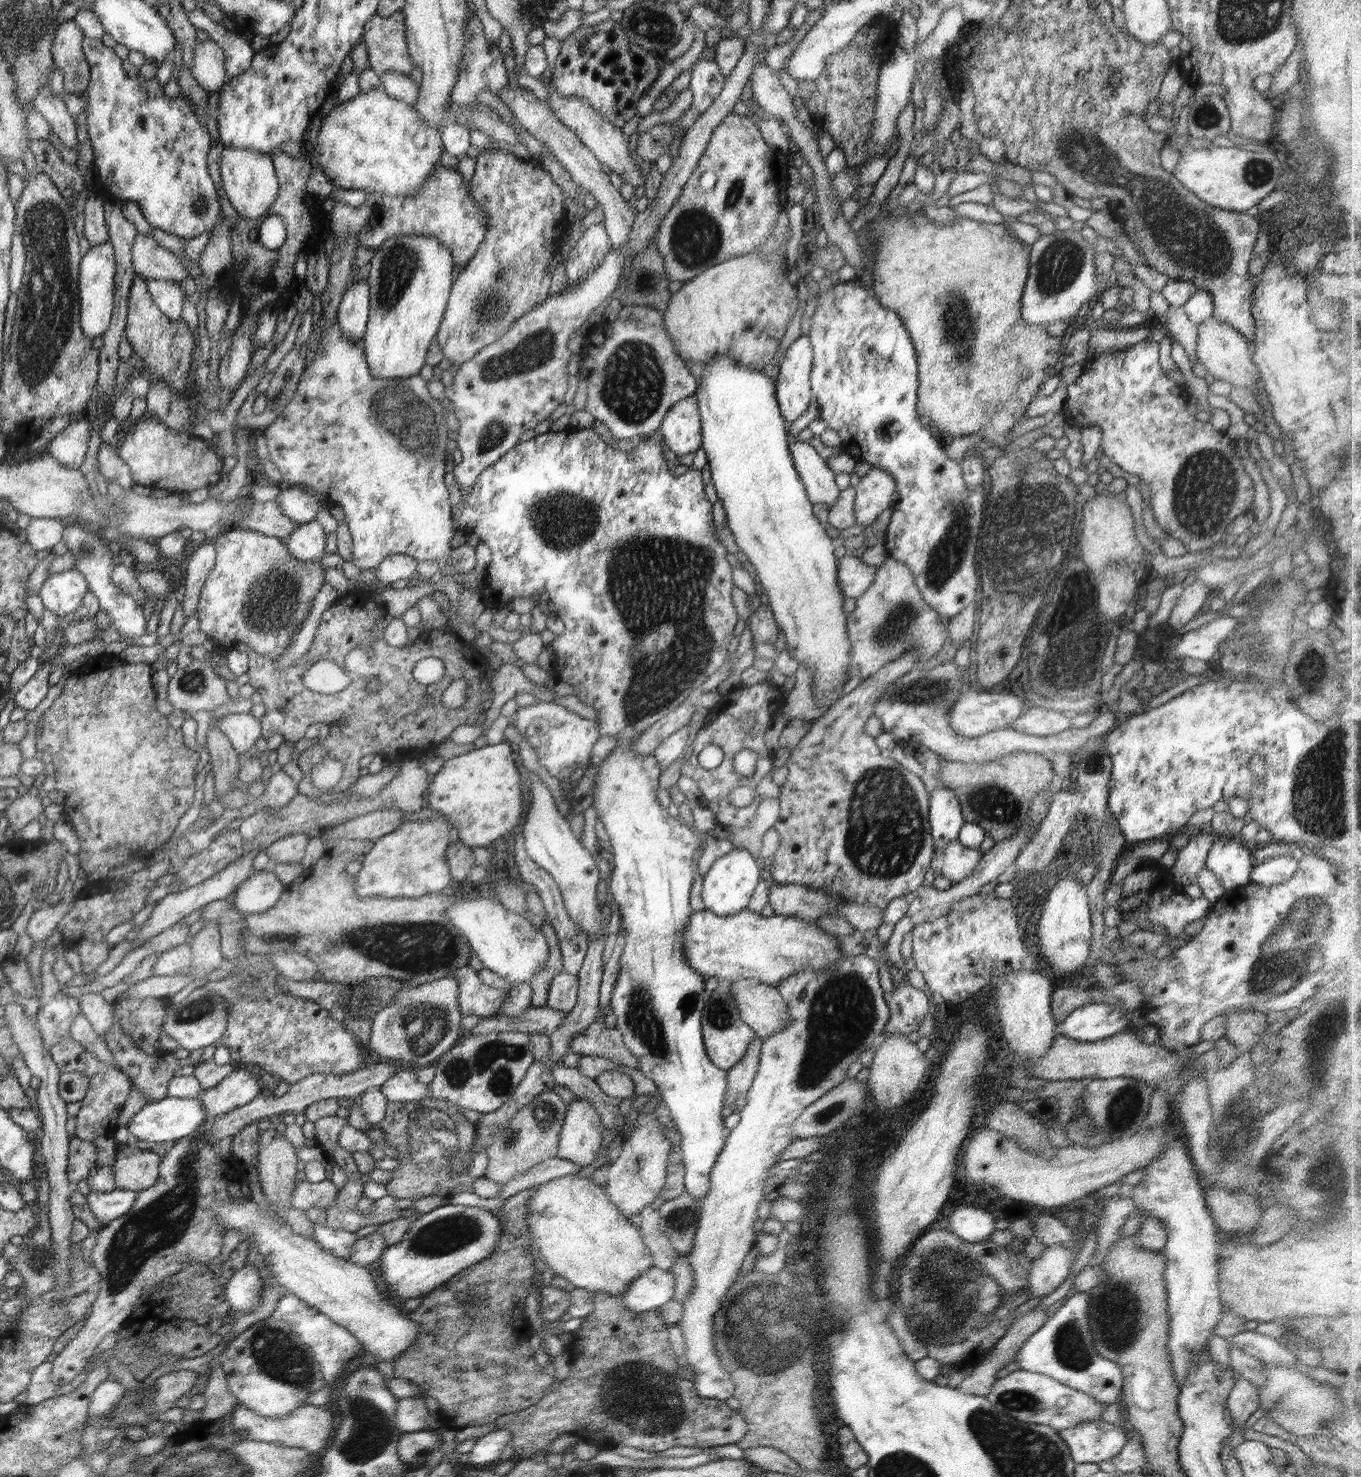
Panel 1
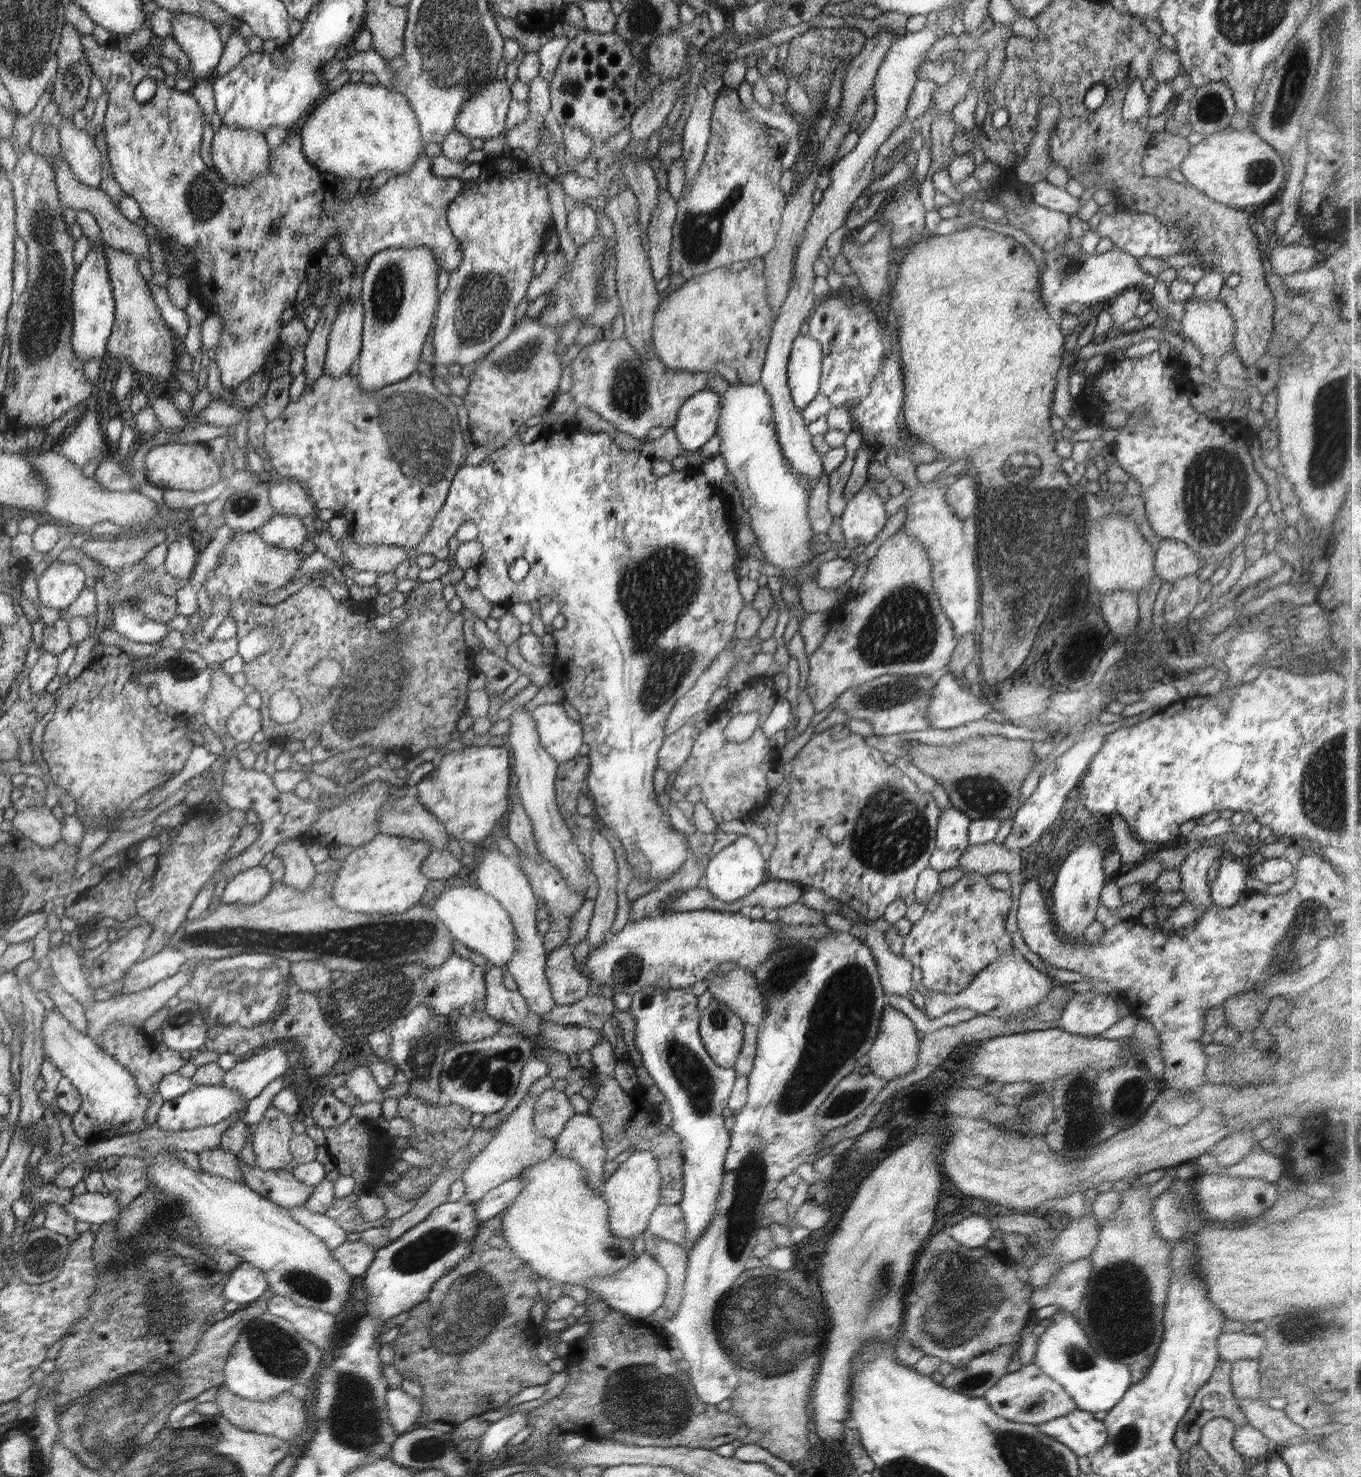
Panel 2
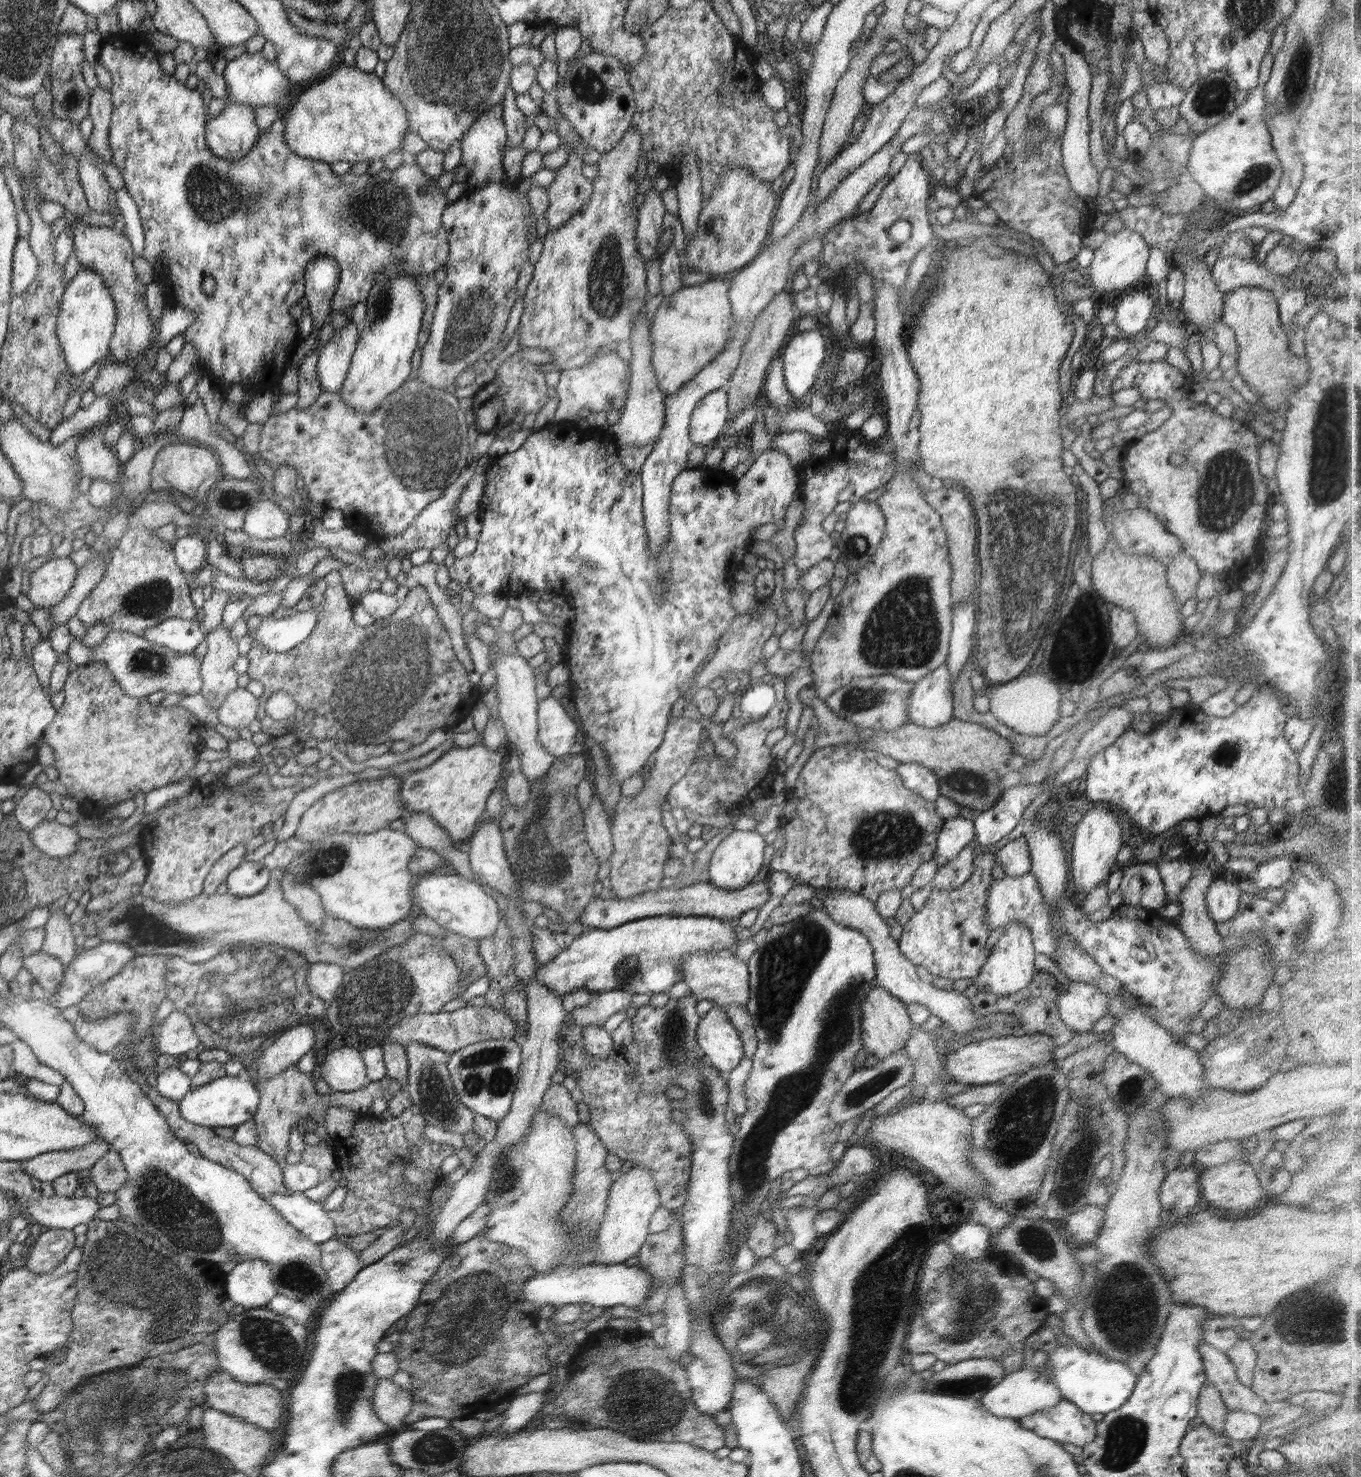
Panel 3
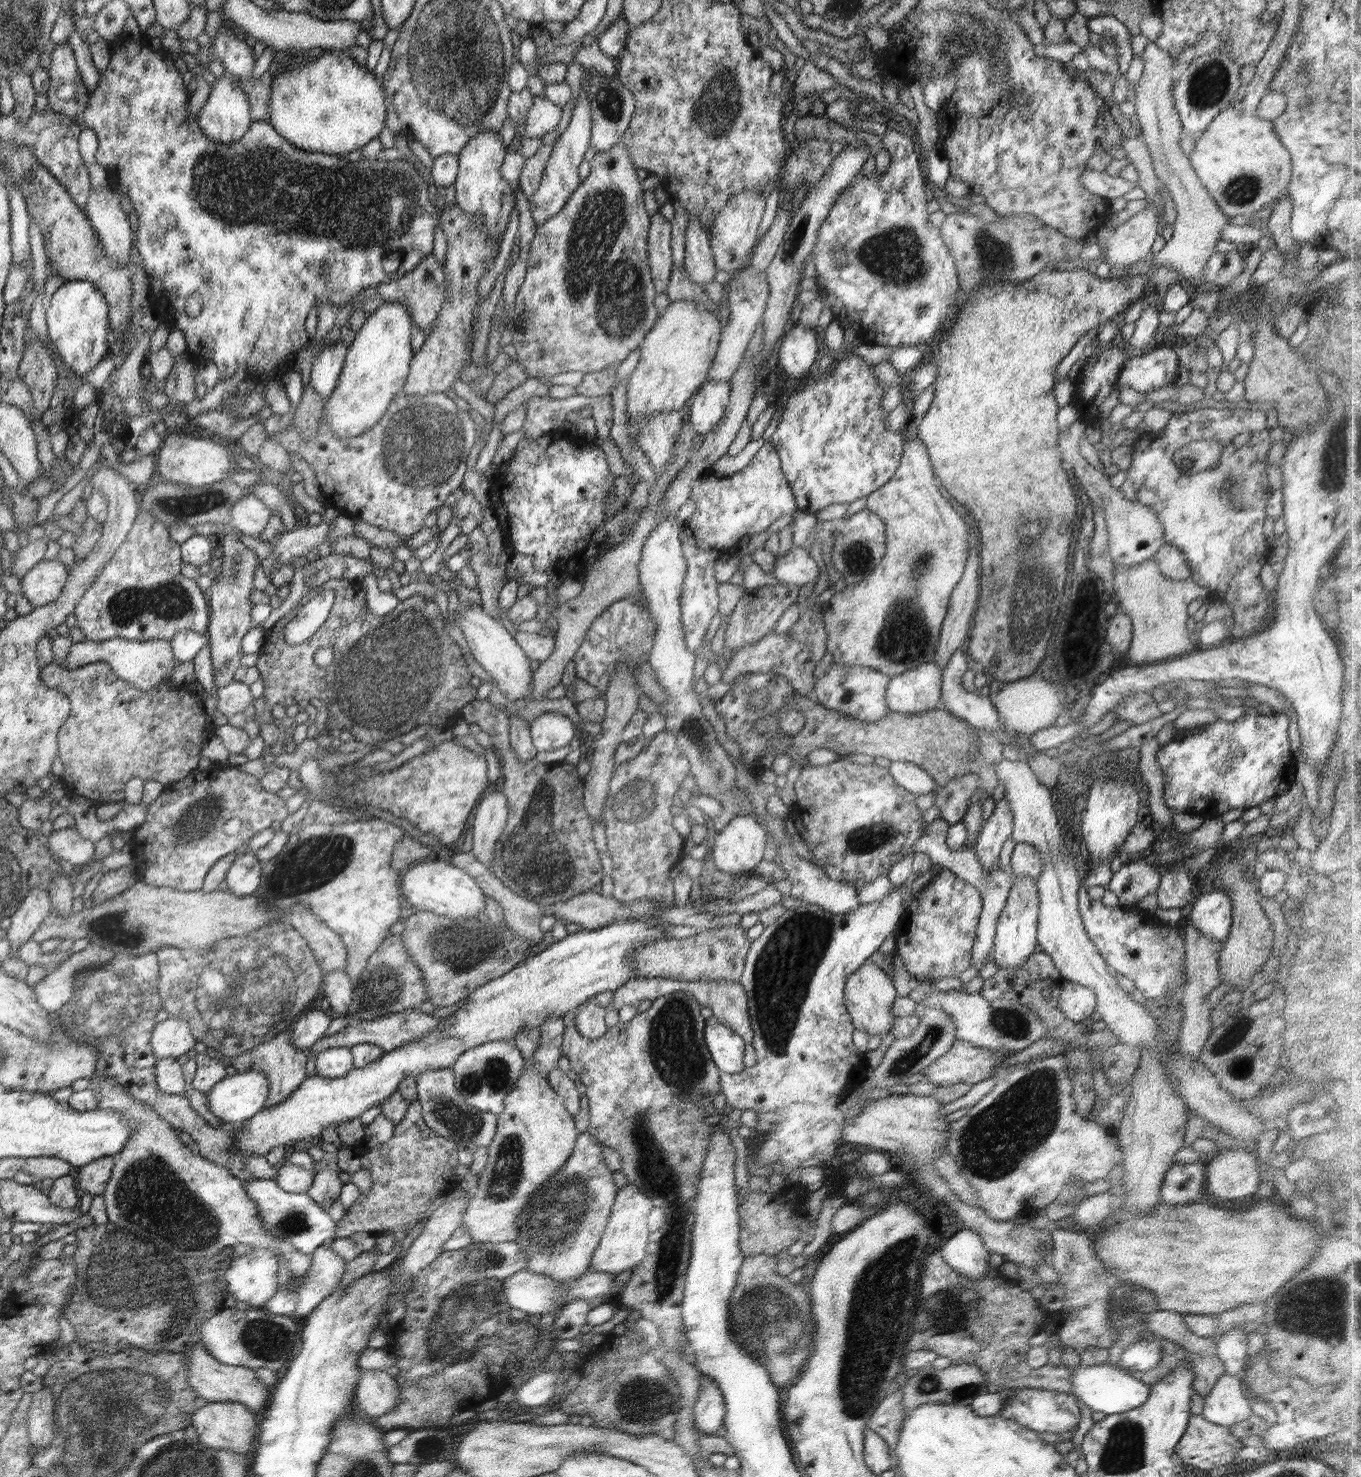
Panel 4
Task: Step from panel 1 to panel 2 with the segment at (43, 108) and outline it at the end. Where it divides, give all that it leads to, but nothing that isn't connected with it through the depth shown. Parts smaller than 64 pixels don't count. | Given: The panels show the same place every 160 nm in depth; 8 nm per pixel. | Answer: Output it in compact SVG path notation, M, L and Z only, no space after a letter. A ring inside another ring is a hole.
M57 114L59 145L75 177L82 184L99 188L102 156L96 141L86 129L76 128L68 117Z

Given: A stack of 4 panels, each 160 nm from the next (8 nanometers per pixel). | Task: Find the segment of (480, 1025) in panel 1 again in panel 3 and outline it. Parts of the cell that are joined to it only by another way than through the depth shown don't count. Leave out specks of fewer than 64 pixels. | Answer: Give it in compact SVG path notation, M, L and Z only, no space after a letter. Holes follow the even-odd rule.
M625 990L591 993L590 1000L568 1012L568 1019L578 1026L603 1026L612 1014L627 1009L632 1000L632 993Z

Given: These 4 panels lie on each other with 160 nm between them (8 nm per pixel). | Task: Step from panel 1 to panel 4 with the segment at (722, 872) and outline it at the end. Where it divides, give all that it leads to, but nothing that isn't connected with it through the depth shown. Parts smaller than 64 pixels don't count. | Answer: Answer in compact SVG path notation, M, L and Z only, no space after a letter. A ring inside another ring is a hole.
M753 815L736 816L724 828L719 828L710 862L716 869L728 874L751 874L763 860L767 843L765 828Z

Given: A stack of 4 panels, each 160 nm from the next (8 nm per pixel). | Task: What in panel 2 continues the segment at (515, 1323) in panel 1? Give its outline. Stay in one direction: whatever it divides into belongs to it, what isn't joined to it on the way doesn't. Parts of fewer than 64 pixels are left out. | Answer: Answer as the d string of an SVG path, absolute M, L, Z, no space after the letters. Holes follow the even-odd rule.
M505 1211L500 1212L500 1214L497 1214L490 1220L482 1222L479 1234L473 1240L471 1254L458 1267L450 1271L448 1275L444 1275L444 1277L439 1279L426 1301L409 1311L411 1319L399 1327L398 1337L391 1344L395 1353L394 1368L404 1379L417 1382L425 1391L423 1401L426 1403L426 1408L424 1408L424 1419L422 1419L424 1423L443 1421L444 1423L452 1424L452 1426L458 1426L463 1422L468 1422L470 1418L481 1416L492 1410L499 1410L508 1402L516 1402L516 1398L520 1398L520 1394L524 1394L524 1388L540 1386L540 1384L545 1385L553 1375L548 1362L539 1357L540 1338L538 1338L536 1332L538 1326L536 1318L532 1318L532 1306L536 1306L536 1303L541 1300L541 1297L538 1296L539 1290L537 1288L537 1281L540 1277L535 1270L532 1270L532 1266L524 1261L521 1255L510 1246L508 1240L504 1238L503 1216Z

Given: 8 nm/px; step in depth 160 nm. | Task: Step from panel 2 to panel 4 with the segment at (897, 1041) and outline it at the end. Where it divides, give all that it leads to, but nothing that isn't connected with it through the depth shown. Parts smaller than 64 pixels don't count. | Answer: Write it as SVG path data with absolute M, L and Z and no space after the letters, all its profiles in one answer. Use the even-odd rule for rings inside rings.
M869 961L853 972L844 987L844 1002L851 1016L854 1028L863 1030L869 1036L879 1035L881 1038L891 1030L895 1014L891 1011L898 998L892 979L882 969Z

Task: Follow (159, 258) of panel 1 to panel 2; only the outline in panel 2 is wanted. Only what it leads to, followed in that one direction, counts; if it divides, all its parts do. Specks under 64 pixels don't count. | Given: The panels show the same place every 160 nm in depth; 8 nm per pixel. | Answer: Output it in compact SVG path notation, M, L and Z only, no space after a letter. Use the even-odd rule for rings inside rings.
M62 152L59 156L55 156L53 160L50 160L50 162L52 162L52 168L54 168L55 172L55 183L58 189L59 201L64 208L68 207L74 208L74 210L85 210L86 212L90 212L90 214L98 220L101 230L101 240L110 248L122 250L126 254L131 254L134 258L143 258L143 256L146 256L149 259L149 238L141 224L128 220L106 192L99 188L82 184L82 182L75 177L75 174L72 172Z

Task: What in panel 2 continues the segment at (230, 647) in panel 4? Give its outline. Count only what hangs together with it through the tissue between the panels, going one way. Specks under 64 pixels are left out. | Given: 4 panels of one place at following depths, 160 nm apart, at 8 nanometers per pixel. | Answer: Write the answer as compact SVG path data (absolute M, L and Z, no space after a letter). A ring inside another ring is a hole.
M212 664L210 668L212 686L202 705L199 718L221 739L228 736L228 717L245 704L247 695L230 682L231 676L225 673L222 667Z

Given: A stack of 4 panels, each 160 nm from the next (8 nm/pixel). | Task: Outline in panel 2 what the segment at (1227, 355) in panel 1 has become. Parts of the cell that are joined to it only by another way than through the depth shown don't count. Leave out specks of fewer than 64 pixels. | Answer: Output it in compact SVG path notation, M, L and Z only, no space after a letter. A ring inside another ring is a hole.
M1192 296L1181 327L1180 334L1200 349L1204 359L1214 359L1216 364L1234 347L1234 320L1220 297L1200 301Z

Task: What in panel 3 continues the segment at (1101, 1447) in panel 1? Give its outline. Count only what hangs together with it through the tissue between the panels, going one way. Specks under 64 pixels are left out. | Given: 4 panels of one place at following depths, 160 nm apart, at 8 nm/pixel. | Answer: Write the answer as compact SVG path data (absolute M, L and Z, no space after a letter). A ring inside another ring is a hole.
M1063 1398L1058 1405L1027 1415L1019 1424L1042 1438L1079 1447L1090 1444L1096 1438L1096 1424L1092 1416L1080 1411L1070 1400Z

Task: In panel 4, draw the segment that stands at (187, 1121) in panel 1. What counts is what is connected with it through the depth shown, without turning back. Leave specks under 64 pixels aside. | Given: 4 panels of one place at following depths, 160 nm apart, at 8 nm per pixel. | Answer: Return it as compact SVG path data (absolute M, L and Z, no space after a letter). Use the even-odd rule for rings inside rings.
M255 1071L235 1073L207 1093L208 1106L222 1122L240 1127L264 1109L268 1093L268 1076Z

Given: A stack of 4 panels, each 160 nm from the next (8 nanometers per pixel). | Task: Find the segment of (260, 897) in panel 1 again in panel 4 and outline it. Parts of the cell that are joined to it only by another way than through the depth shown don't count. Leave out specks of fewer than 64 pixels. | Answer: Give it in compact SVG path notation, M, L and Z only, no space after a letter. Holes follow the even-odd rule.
M252 852L238 855L225 879L229 891L235 895L254 895L263 882L263 866Z

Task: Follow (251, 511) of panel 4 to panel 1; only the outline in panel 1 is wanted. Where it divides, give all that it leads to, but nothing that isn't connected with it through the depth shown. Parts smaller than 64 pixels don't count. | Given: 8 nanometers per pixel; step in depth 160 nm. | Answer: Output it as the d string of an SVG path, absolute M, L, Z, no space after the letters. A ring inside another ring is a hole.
M315 520L299 525L283 542L297 559L304 562L319 562L327 553L327 532Z

